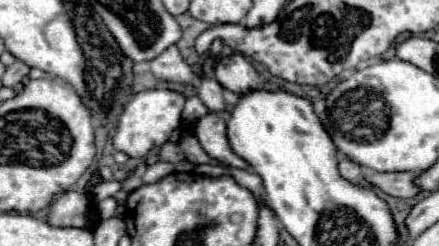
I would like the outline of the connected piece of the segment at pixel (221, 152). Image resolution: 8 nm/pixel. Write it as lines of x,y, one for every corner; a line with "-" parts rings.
211,111
207,115
203,115
197,121
197,129
195,135
203,147
203,151
211,157
217,159
229,167
237,167
237,169
249,169
249,163
245,159
241,159
229,145
227,139
227,121
217,113

